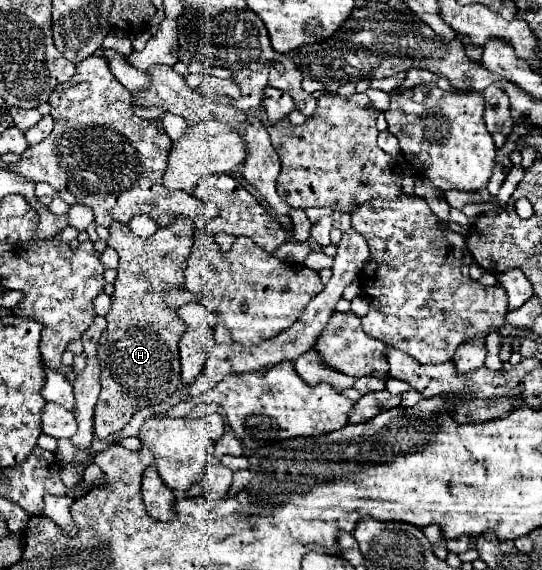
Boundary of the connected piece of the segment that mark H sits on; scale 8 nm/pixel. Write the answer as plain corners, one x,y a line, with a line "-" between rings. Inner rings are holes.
179,220
171,228
159,228
153,236
141,238
131,232
127,224
113,222
109,228
111,236
107,246
119,254
119,268
115,280
115,292
111,294
111,310
107,314
107,328
99,340
99,362
101,362
101,394
95,408
95,438
107,438
121,430
131,416
149,404
161,404
179,388
179,350
177,344
185,332
185,322
179,318
177,308
169,308
165,302
165,290
179,286
185,288
183,270
193,244
191,220

